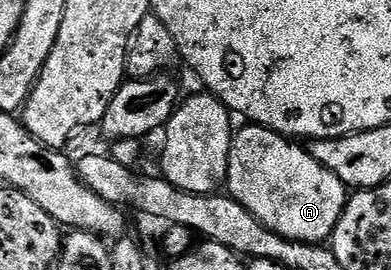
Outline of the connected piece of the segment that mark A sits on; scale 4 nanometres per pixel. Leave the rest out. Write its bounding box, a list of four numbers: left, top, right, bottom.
[224,124,348,244]

